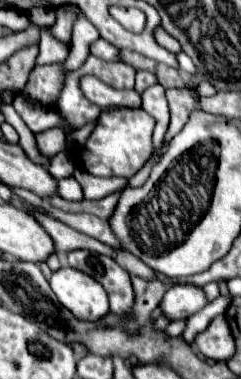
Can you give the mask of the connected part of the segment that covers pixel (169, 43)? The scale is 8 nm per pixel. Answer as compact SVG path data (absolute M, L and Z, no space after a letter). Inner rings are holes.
M160 26L154 30L154 40L156 40L162 48L166 48L166 50L170 50L170 52L174 52L174 54L182 50L182 48L180 48L180 44L178 44L170 34L166 34L166 32L164 32L164 28L160 28Z

